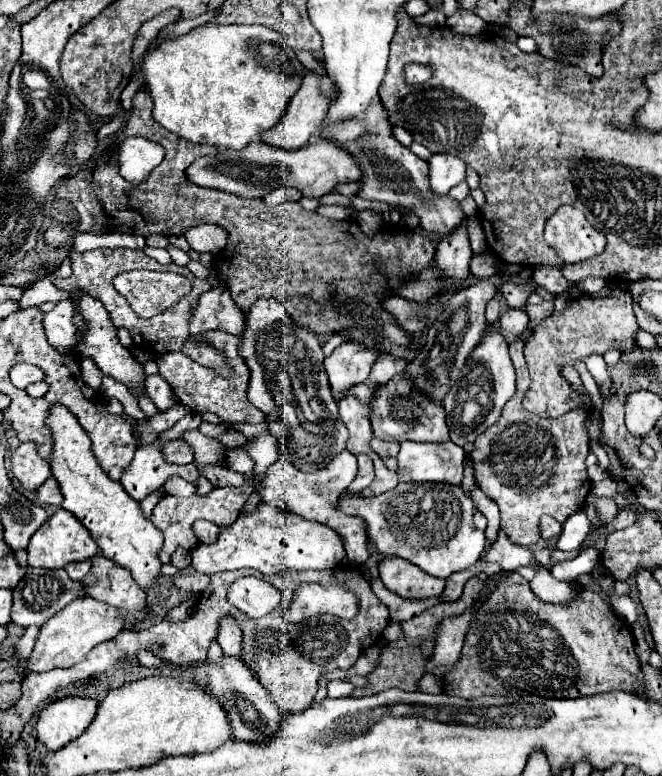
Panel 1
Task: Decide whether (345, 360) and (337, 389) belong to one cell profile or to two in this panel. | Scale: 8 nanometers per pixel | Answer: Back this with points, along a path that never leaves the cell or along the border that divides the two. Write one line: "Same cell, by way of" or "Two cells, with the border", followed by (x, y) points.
Same cell, by way of (342, 375)

